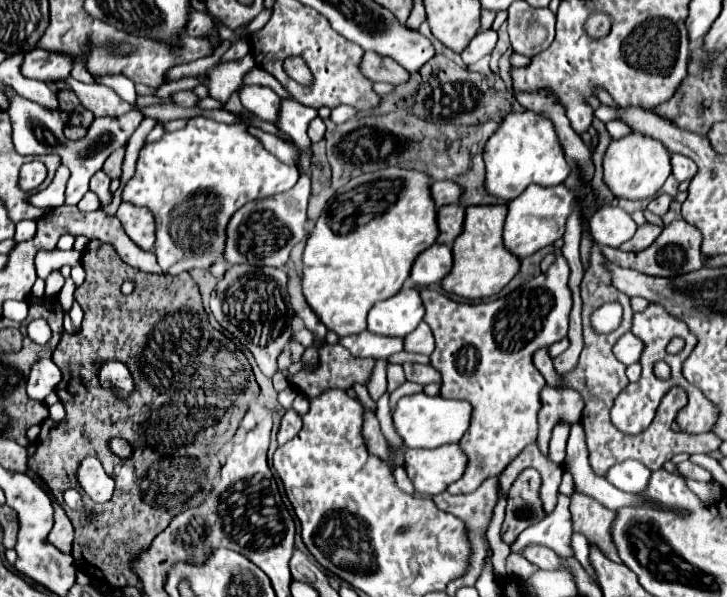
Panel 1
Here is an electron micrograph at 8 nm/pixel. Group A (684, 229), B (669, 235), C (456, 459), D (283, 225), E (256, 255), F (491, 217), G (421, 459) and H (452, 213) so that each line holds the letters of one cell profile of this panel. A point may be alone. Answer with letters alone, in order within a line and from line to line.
A B
C G
D E
F
H

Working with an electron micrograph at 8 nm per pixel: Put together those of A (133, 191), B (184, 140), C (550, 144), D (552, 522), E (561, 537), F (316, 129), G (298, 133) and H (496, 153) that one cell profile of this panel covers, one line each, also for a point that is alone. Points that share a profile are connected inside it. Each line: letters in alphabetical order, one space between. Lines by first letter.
A B
C H
D E
F
G

